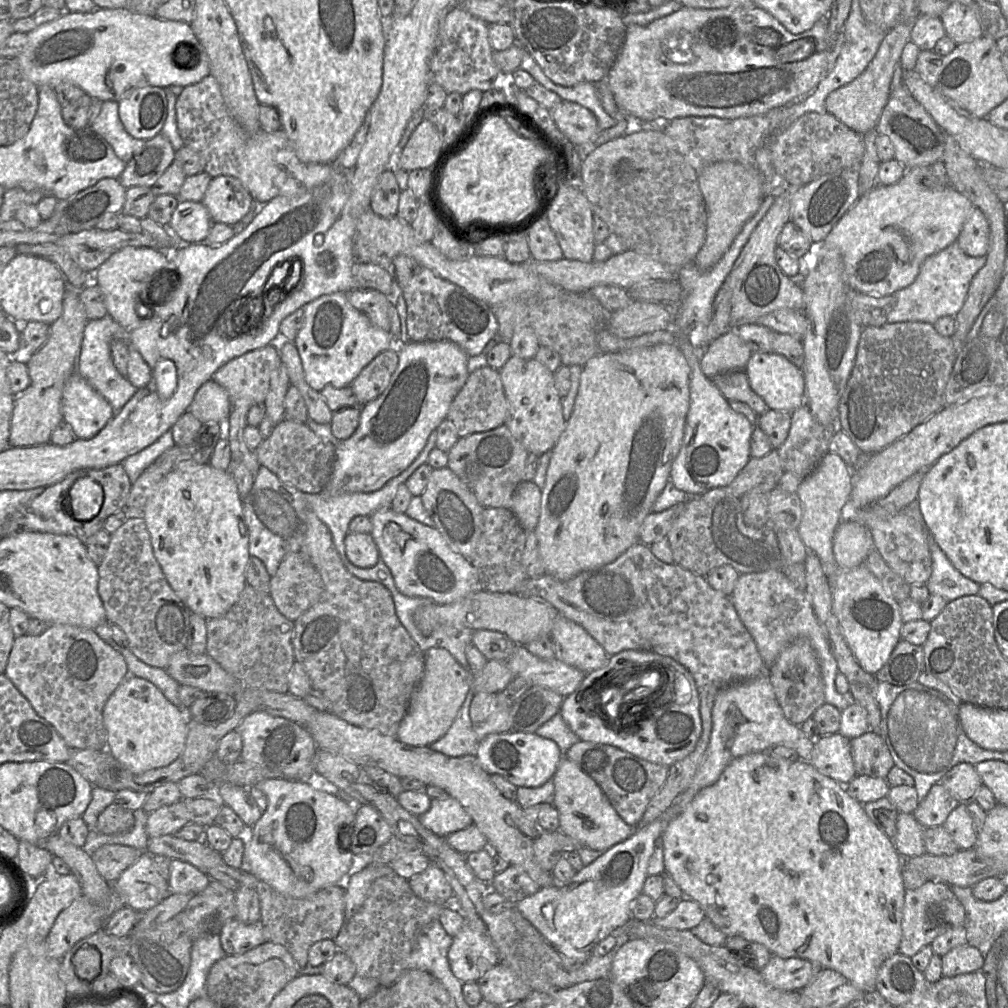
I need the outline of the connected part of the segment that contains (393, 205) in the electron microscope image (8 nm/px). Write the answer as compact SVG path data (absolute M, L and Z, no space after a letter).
M385 170L372 191L369 208L383 218L396 216L400 192L394 172Z

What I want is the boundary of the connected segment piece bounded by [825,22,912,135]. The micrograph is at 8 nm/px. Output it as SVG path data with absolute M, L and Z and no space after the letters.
M896 22L882 40L874 58L866 69L850 83L832 91L826 98L827 113L832 114L847 127L863 135L877 127L891 94L893 72L897 67L903 48L910 39L912 23Z

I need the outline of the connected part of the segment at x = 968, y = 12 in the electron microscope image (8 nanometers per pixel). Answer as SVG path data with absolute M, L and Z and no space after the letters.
M960 2L951 3L940 18L946 34L956 44L972 42L983 36L976 13Z

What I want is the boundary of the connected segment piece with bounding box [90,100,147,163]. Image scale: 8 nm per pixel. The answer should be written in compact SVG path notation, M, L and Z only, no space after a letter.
M104 101L99 115L90 127L109 143L117 157L125 163L139 152L147 141L136 139L125 130L119 118L116 101Z

